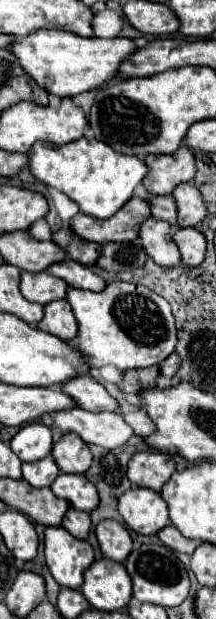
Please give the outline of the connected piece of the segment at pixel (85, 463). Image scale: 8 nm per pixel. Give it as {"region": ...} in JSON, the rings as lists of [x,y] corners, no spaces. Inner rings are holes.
{"region":[[[75,433],[63,435],[53,445],[51,457],[63,473],[85,473],[91,465],[91,459],[93,459],[89,445]]]}

